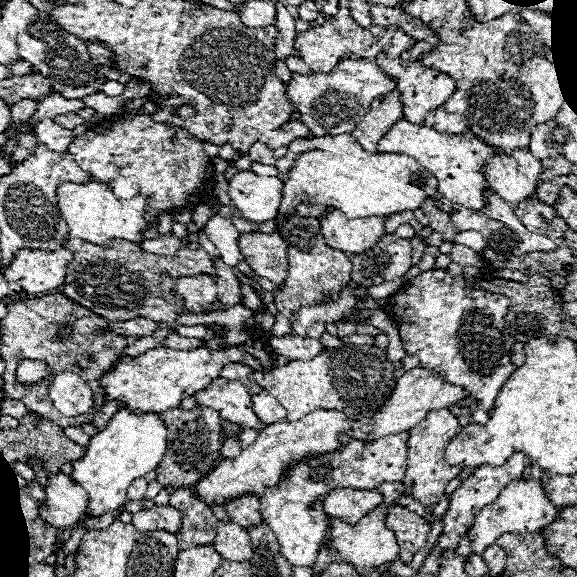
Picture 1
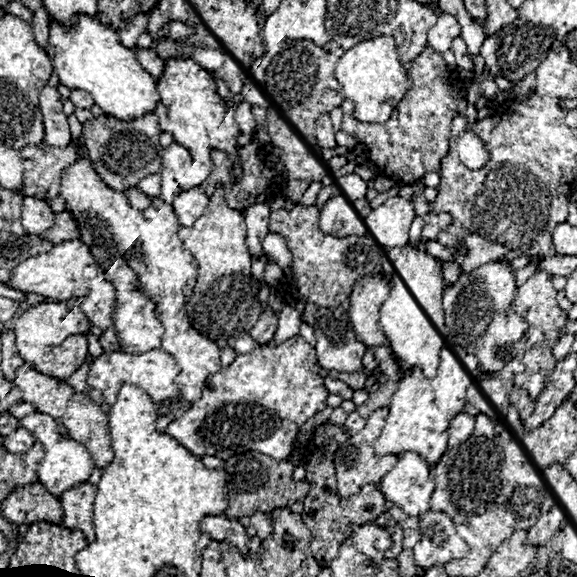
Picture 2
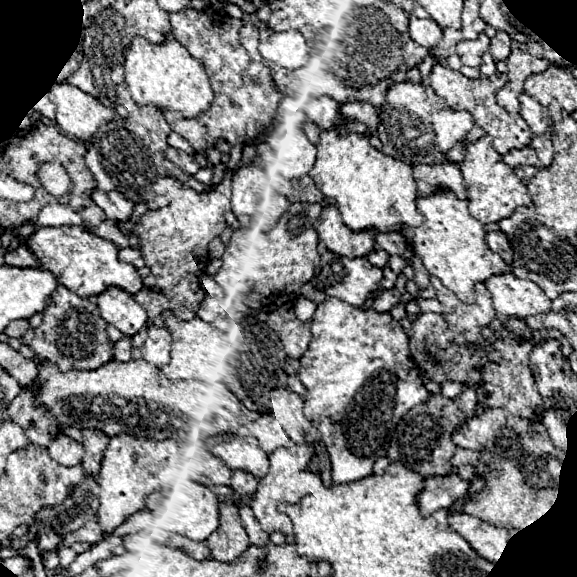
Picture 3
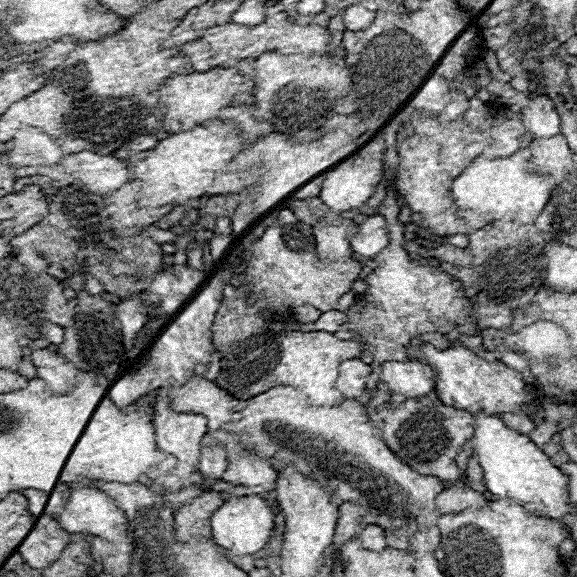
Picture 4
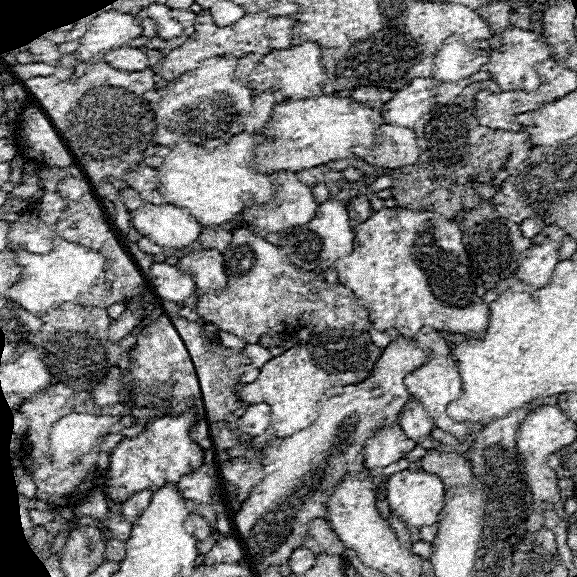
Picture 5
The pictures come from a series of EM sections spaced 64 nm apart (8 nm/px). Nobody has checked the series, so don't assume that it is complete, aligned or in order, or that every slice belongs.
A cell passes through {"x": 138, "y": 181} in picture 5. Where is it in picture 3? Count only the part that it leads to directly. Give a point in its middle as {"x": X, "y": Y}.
{"x": 322, "y": 113}

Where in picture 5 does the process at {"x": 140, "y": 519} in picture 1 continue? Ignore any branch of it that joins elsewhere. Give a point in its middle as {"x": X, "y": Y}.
{"x": 229, "y": 550}

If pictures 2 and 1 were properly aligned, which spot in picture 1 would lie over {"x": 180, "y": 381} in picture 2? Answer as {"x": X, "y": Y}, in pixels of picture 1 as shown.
{"x": 437, "y": 405}

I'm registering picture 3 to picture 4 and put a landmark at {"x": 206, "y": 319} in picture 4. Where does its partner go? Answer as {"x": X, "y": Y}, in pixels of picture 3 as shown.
{"x": 316, "y": 344}

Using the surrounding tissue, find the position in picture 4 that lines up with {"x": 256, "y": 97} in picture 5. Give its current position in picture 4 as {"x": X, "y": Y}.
{"x": 252, "y": 104}

